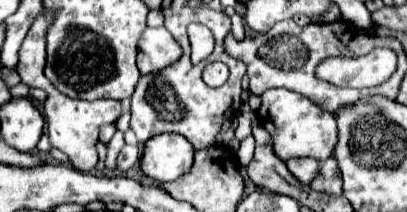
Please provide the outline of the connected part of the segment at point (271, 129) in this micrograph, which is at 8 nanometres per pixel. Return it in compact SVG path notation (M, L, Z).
M269 89L261 95L263 105L259 107L259 123L273 139L273 151L281 161L297 157L313 157L317 161L329 159L337 141L337 123L331 113L311 103L307 97L299 97L295 91Z

